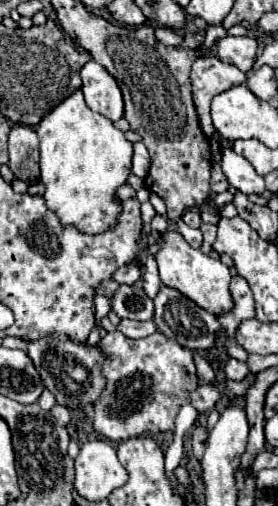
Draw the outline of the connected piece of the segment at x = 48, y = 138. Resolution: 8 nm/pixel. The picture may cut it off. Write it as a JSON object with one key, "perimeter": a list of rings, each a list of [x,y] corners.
{"perimeter":[[[75,90],[65,102],[53,108],[37,126],[35,132],[41,140],[41,182],[45,184],[45,204],[49,210],[53,210],[63,224],[75,226],[81,232],[87,234],[99,234],[109,230],[121,212],[119,200],[115,198],[115,190],[125,184],[127,176],[131,174],[131,158],[133,158],[133,144],[125,140],[123,132],[115,128],[113,122],[109,122],[105,116],[93,112],[85,100],[83,92]]]}

